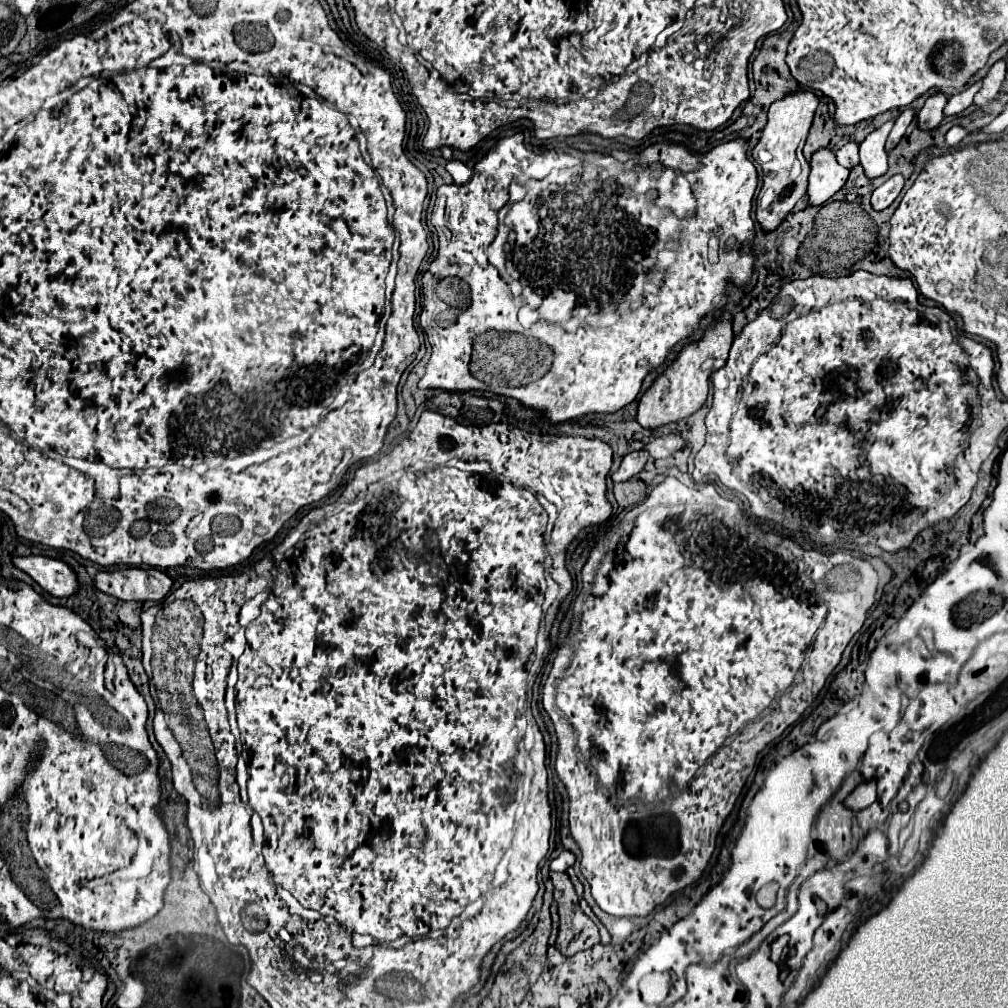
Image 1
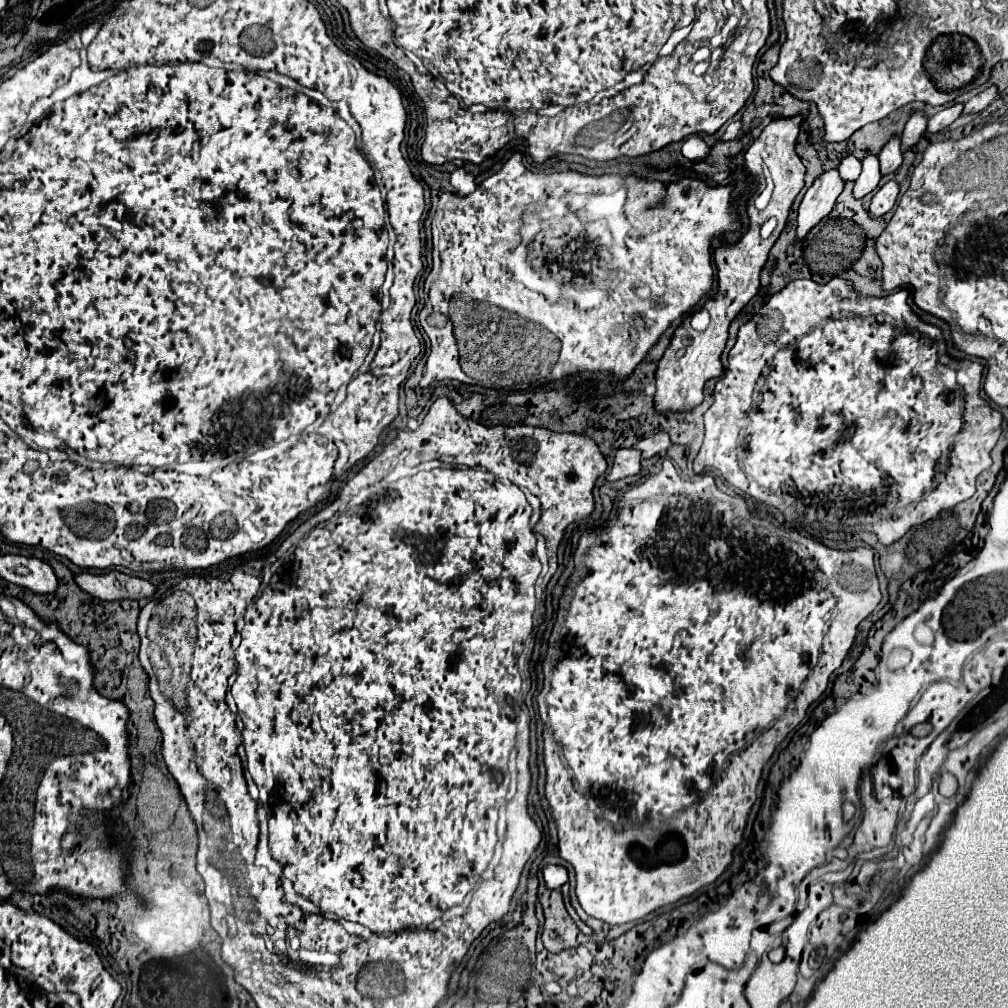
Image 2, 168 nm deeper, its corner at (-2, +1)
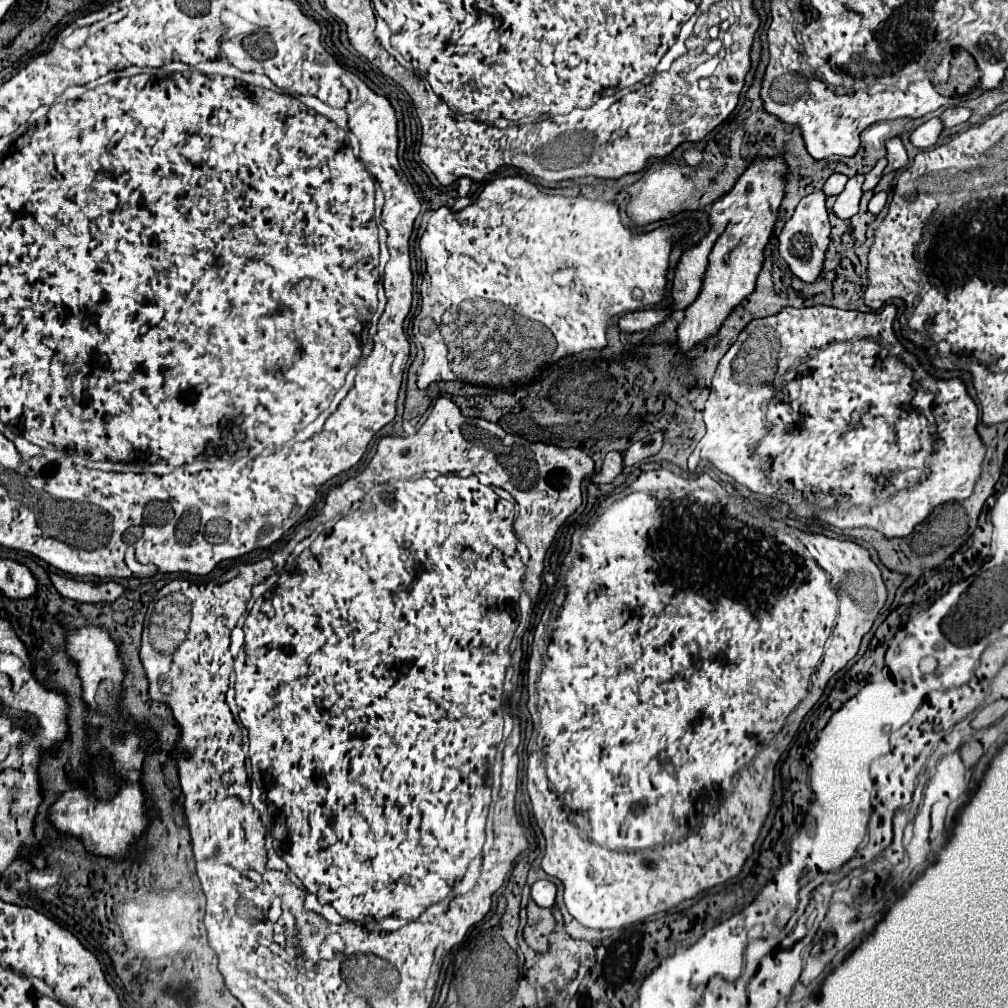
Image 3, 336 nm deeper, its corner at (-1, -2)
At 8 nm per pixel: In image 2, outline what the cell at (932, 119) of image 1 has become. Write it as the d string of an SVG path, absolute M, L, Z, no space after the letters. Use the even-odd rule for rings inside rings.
M922 110L914 112L912 118L908 120L902 136L900 136L900 140L902 140L902 150L912 148L912 146L922 138L922 134L926 132L926 128L928 128L928 116L926 116L926 112L922 112Z

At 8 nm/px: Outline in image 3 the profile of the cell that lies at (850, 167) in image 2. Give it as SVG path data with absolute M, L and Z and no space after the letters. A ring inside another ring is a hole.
M833 173L833 175L825 181L825 185L823 185L823 193L825 193L827 197L839 195L839 193L843 191L845 183L847 183L847 177L845 177L845 175L841 175L841 173Z

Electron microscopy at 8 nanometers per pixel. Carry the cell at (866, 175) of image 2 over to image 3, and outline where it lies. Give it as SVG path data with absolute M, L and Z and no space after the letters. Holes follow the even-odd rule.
M855 175L853 179L849 179L847 185L845 185L845 189L843 189L843 193L837 197L837 201L835 201L835 205L833 205L833 213L835 213L839 219L847 221L847 219L851 219L853 215L857 215L863 179L865 179L865 175Z

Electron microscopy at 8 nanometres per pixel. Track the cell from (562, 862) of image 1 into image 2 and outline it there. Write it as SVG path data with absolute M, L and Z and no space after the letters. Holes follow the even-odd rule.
M550 864L544 868L544 880L548 888L560 888L568 880L568 870L560 864Z

